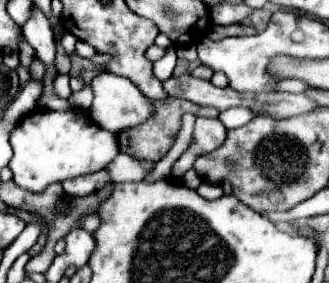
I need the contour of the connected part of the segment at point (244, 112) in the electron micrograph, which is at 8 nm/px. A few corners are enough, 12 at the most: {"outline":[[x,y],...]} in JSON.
{"outline":[[245,107],[227,109],[219,115],[227,129],[241,127],[253,119]]}

